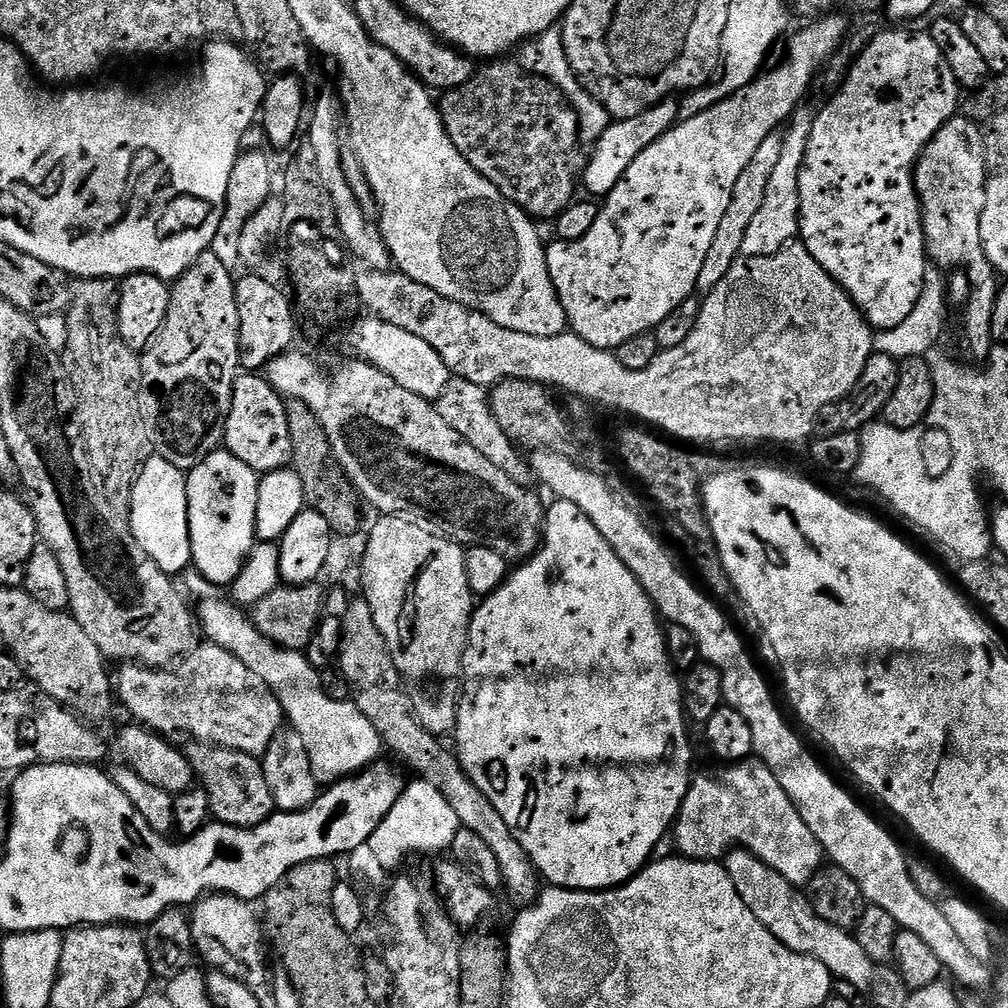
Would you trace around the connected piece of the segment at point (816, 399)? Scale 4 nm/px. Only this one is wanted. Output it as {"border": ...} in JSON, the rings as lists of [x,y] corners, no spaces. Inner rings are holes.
{"border":[[[802,242],[788,244],[781,252],[775,252],[769,256],[745,256],[736,260],[734,266],[730,266],[730,274],[726,274],[726,278],[722,278],[722,282],[718,282],[718,286],[714,286],[714,290],[703,297],[698,314],[698,326],[694,326],[690,338],[686,338],[686,342],[682,342],[682,346],[678,346],[674,350],[661,351],[660,356],[654,358],[654,362],[650,362],[650,366],[646,366],[646,370],[626,370],[626,366],[622,366],[622,362],[618,362],[618,358],[609,349],[590,346],[590,342],[586,342],[575,334],[565,334],[554,338],[538,338],[537,335],[521,334],[514,330],[508,330],[498,326],[496,322],[486,318],[481,312],[468,309],[452,299],[443,298],[442,294],[438,294],[436,290],[431,290],[430,287],[424,286],[422,283],[414,282],[409,276],[402,275],[397,271],[393,270],[386,273],[384,271],[370,271],[365,267],[358,270],[355,271],[354,275],[359,303],[363,307],[365,305],[373,317],[390,322],[391,325],[417,335],[424,342],[429,342],[457,379],[474,382],[475,385],[482,385],[485,388],[495,387],[504,380],[530,381],[535,384],[551,386],[553,389],[561,388],[562,391],[576,396],[572,398],[579,398],[581,401],[591,402],[593,405],[595,405],[594,403],[605,404],[606,407],[617,408],[620,412],[629,412],[630,415],[637,416],[638,419],[645,420],[648,424],[653,424],[653,426],[648,425],[653,429],[661,428],[661,430],[656,430],[661,433],[669,432],[669,434],[664,433],[669,437],[677,436],[677,438],[672,438],[680,442],[688,442],[684,440],[773,440],[776,444],[796,444],[799,440],[806,439],[812,431],[817,431],[820,415],[826,406],[830,406],[852,393],[858,378],[862,378],[862,374],[866,370],[868,360],[874,355],[874,329],[872,325],[858,310],[855,302],[848,297],[846,290],[842,290],[842,286],[838,286],[838,282],[834,282],[834,278],[830,278],[830,274],[826,274],[826,270],[822,270],[822,266],[814,258],[814,254],[810,254],[810,250],[806,250],[806,246]]]}

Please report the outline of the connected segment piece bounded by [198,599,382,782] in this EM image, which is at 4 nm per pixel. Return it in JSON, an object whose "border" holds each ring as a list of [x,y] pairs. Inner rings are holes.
{"border":[[[204,600],[200,604],[200,612],[198,608],[198,624],[203,635],[204,632],[208,635],[205,636],[207,643],[217,644],[225,648],[227,652],[232,652],[234,658],[238,658],[238,662],[246,665],[246,670],[254,670],[254,674],[258,674],[258,678],[262,678],[262,682],[266,682],[266,686],[270,686],[270,690],[282,706],[291,731],[296,732],[298,738],[302,738],[303,744],[306,745],[306,754],[310,754],[310,766],[314,770],[317,781],[343,780],[356,775],[357,772],[363,772],[365,768],[370,768],[377,763],[381,759],[382,745],[378,730],[374,730],[374,726],[370,726],[370,718],[366,718],[366,714],[362,714],[362,710],[358,710],[351,699],[330,698],[320,681],[320,672],[311,664],[303,651],[295,648],[279,648],[257,630],[256,624],[247,611],[241,610],[235,603],[225,600]]]}

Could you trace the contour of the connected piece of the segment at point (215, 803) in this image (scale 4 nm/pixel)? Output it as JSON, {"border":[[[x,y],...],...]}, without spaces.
{"border":[[[203,742],[189,743],[186,755],[192,767],[199,787],[209,795],[211,815],[219,823],[253,828],[277,811],[274,794],[270,794],[270,785],[266,783],[264,765],[257,757],[239,752],[233,748],[221,748]]]}

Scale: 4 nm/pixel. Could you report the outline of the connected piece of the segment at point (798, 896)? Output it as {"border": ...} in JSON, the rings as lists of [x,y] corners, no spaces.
{"border":[[[742,847],[732,849],[722,863],[730,874],[730,882],[734,882],[734,890],[738,890],[742,902],[750,906],[750,914],[754,914],[754,918],[758,918],[758,922],[762,922],[762,926],[778,938],[778,942],[798,954],[822,962],[822,966],[826,966],[826,970],[830,970],[839,983],[849,984],[858,990],[872,987],[877,965],[866,958],[866,950],[858,946],[855,935],[849,929],[830,926],[830,922],[818,918],[814,906],[797,885],[786,882],[782,874]]]}

